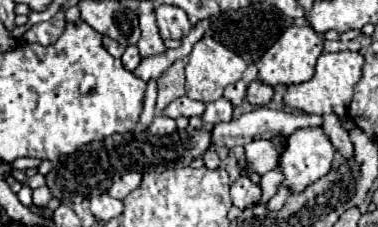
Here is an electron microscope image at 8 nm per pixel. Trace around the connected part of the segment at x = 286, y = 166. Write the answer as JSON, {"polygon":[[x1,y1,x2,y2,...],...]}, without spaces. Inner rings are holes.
{"polygon":[[299,128,289,136,279,160,279,168,285,174,283,186,291,192,305,190,331,170,333,156,335,148,323,128]]}

